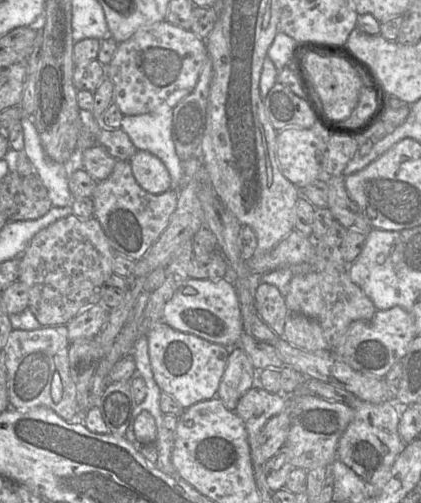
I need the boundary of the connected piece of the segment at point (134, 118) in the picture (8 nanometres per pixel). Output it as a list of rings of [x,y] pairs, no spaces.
[[[161,104],[149,113],[124,115],[120,127],[138,150],[148,151],[164,163],[172,188],[179,189],[184,183],[184,169],[172,139],[172,117],[173,108]]]

